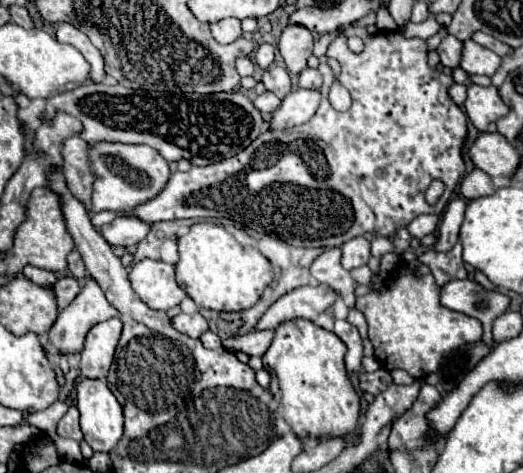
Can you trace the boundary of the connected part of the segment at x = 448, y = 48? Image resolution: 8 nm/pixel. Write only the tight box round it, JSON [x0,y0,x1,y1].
[438,35,462,69]

